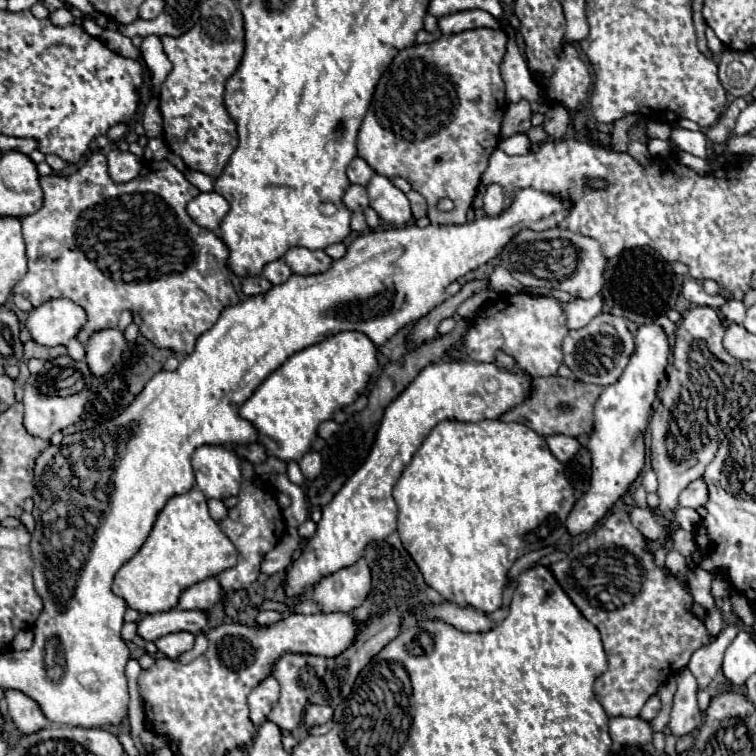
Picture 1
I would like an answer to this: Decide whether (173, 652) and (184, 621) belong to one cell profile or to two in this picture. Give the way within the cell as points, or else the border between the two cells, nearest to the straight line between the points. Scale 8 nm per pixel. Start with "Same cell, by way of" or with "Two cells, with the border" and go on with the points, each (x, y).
Two cells, with the border (154, 643), (156, 640), (158, 640), (158, 638), (162, 638), (162, 636), (166, 636), (166, 634), (173, 634), (176, 632), (191, 632), (195, 635)

